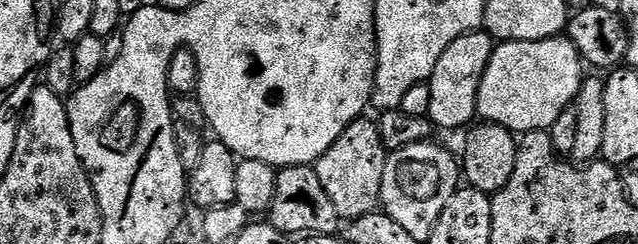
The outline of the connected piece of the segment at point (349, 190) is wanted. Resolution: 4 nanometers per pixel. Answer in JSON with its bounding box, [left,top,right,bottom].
[315,117,388,221]

